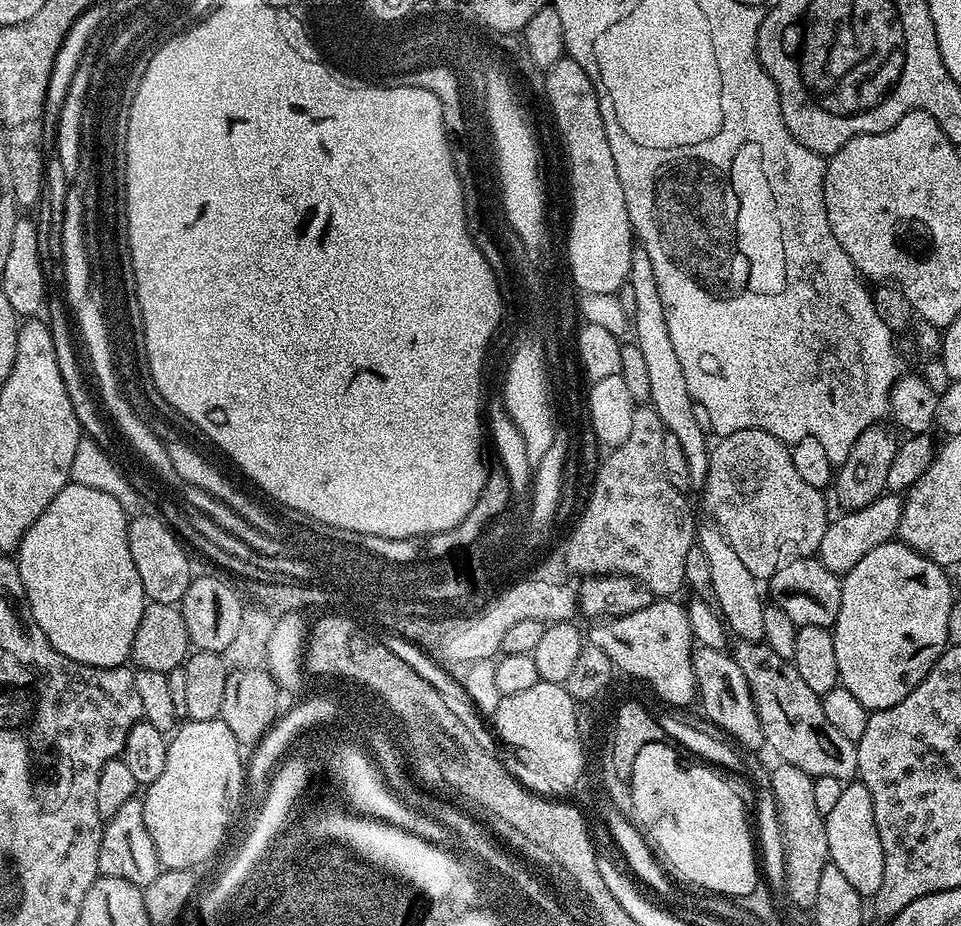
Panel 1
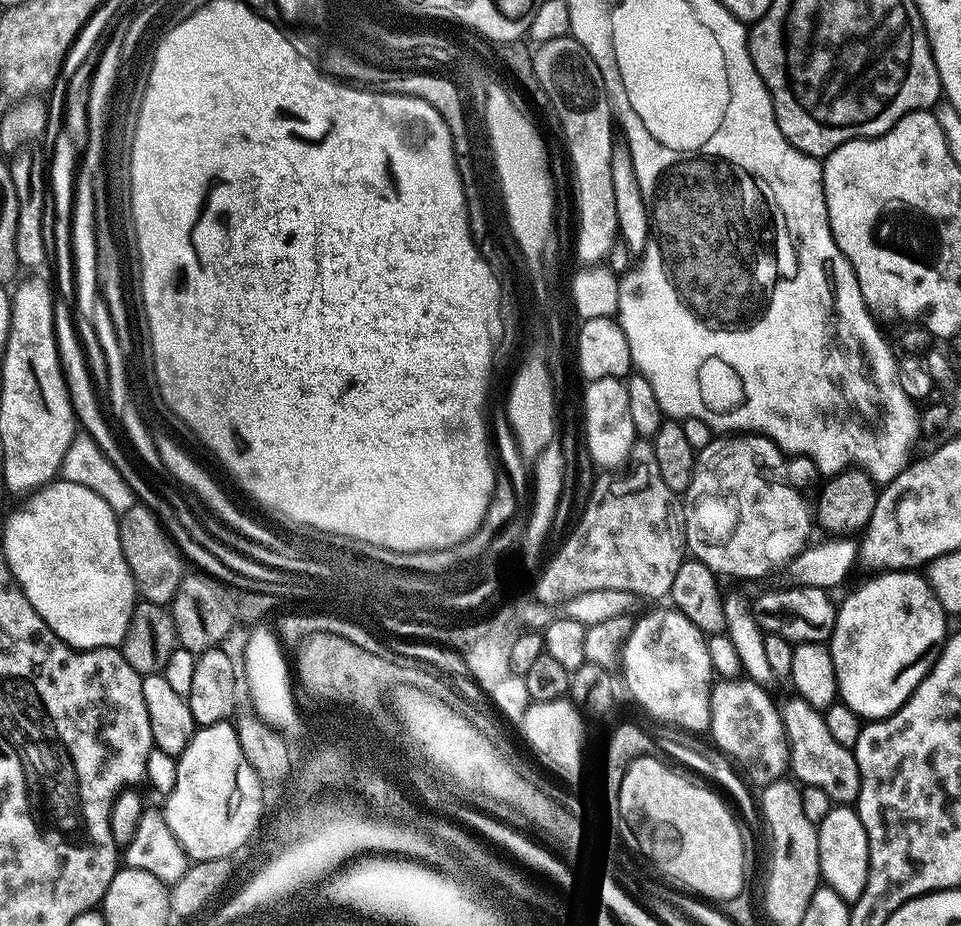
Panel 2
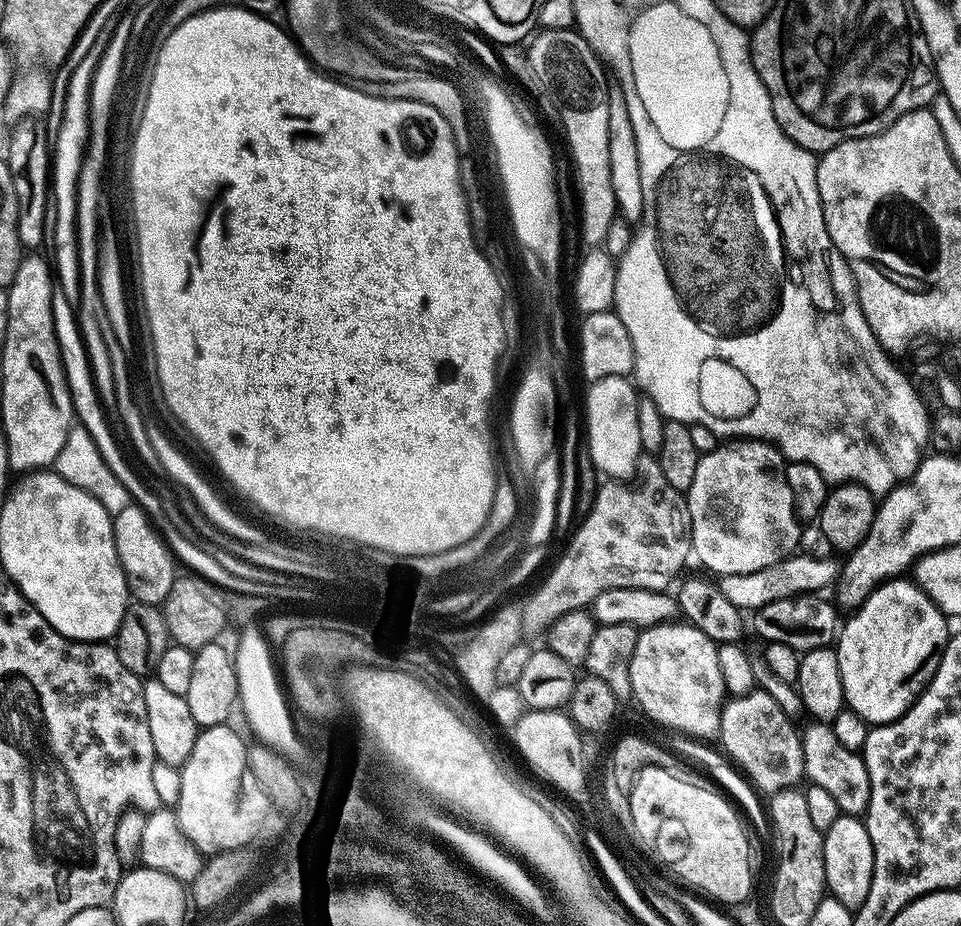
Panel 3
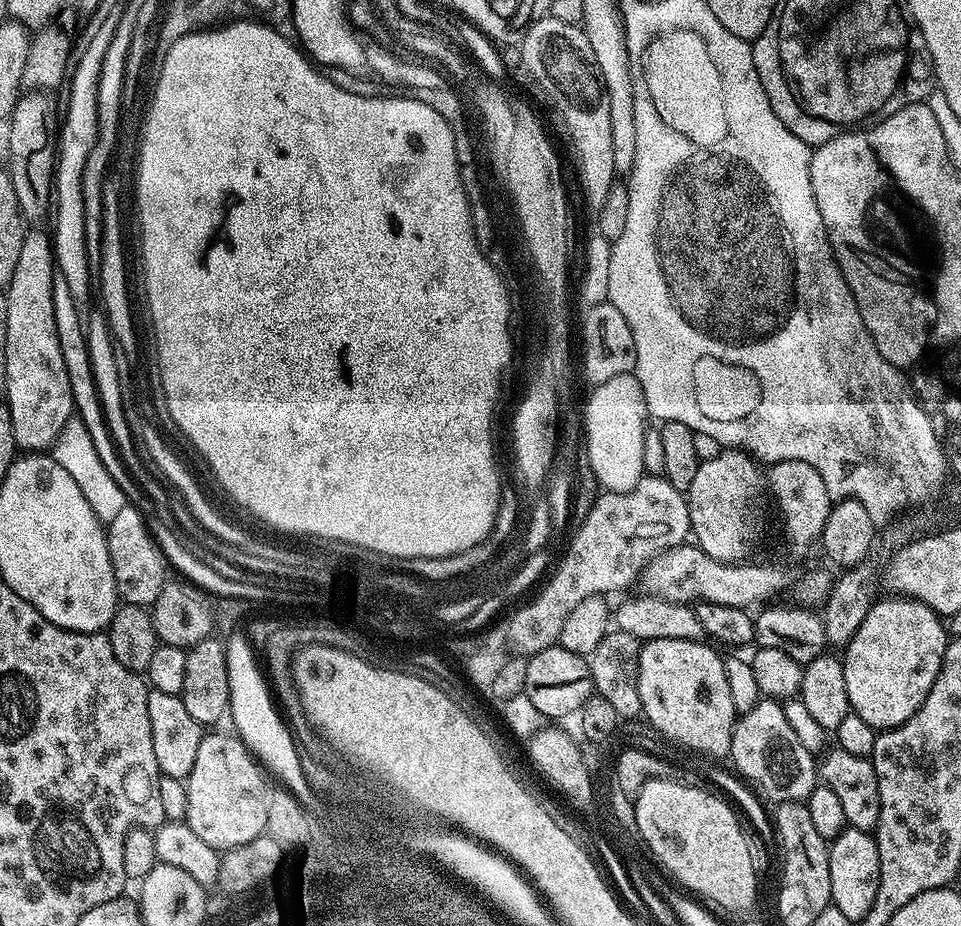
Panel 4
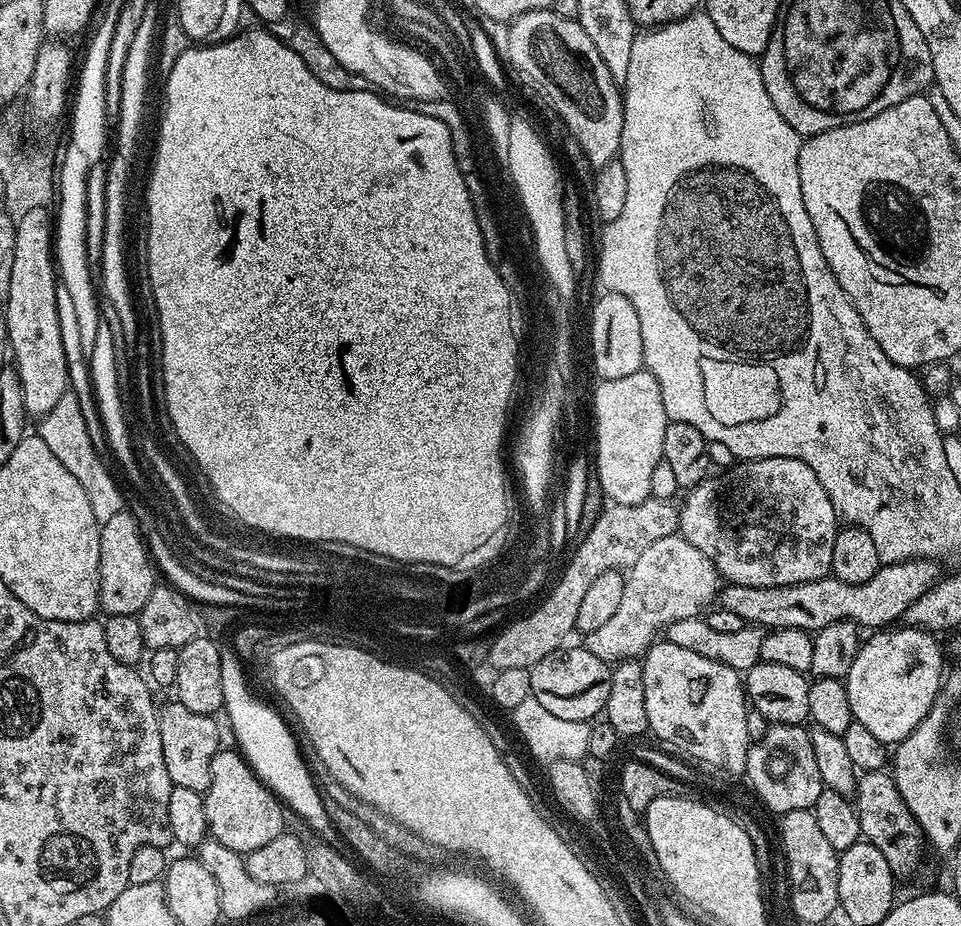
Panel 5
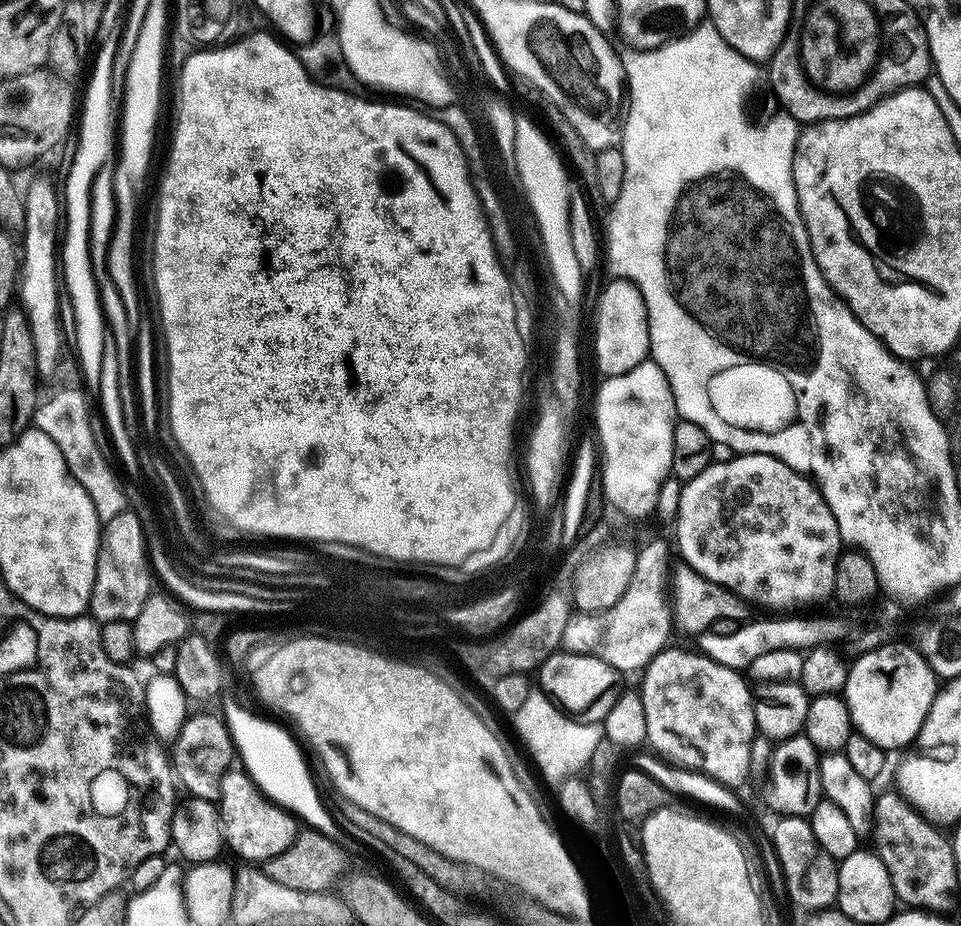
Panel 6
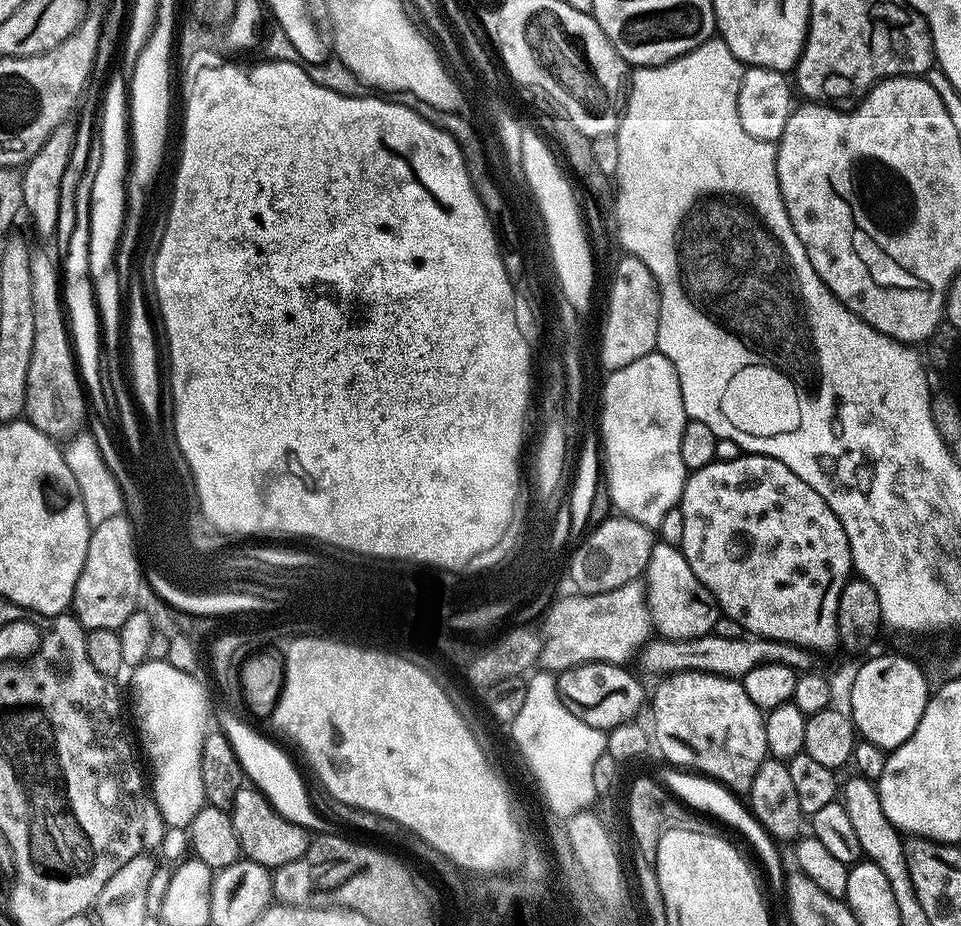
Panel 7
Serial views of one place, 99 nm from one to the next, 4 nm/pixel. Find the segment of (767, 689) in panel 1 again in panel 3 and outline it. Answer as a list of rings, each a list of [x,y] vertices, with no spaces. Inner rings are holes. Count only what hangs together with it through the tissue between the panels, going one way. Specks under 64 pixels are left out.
[[[824,722],[809,723],[808,729],[803,729],[802,739],[804,741],[804,775],[812,784],[822,786],[822,790],[830,790],[830,794],[834,798],[834,802],[838,802],[841,813],[846,816],[863,817],[868,810],[870,802],[870,778],[868,771],[864,765],[863,755],[859,752],[851,752],[846,750],[846,746],[842,746],[842,742],[838,742],[838,738],[834,738],[834,730],[831,726]]]

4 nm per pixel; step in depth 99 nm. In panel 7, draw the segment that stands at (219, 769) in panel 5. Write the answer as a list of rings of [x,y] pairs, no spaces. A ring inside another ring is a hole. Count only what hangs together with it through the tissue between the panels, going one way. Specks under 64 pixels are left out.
[[[242,786],[236,791],[230,815],[241,853],[264,868],[275,870],[286,866],[286,862],[294,862],[294,858],[300,858],[308,849],[309,833],[294,822],[287,821],[256,787]]]

